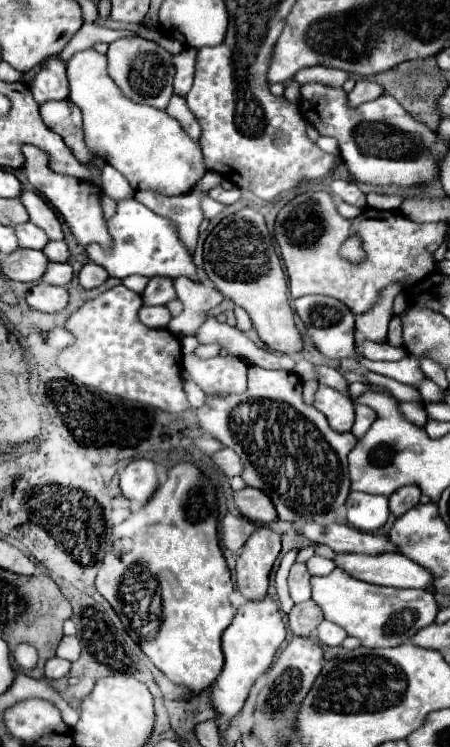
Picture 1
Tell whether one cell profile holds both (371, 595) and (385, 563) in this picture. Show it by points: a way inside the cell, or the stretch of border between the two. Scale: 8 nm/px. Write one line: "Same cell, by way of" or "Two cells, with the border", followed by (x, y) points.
Two cells, with the border (337, 567), (342, 568), (342, 570), (345, 570), (350, 576), (358, 580), (368, 582), (368, 584), (392, 588), (427, 590)

